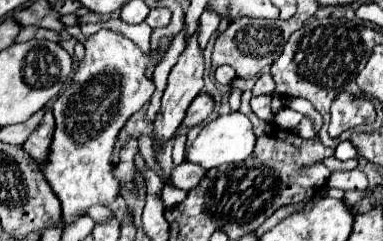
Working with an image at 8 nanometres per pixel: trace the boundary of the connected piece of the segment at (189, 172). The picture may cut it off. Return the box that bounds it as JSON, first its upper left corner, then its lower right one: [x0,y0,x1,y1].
[171,162,205,192]

